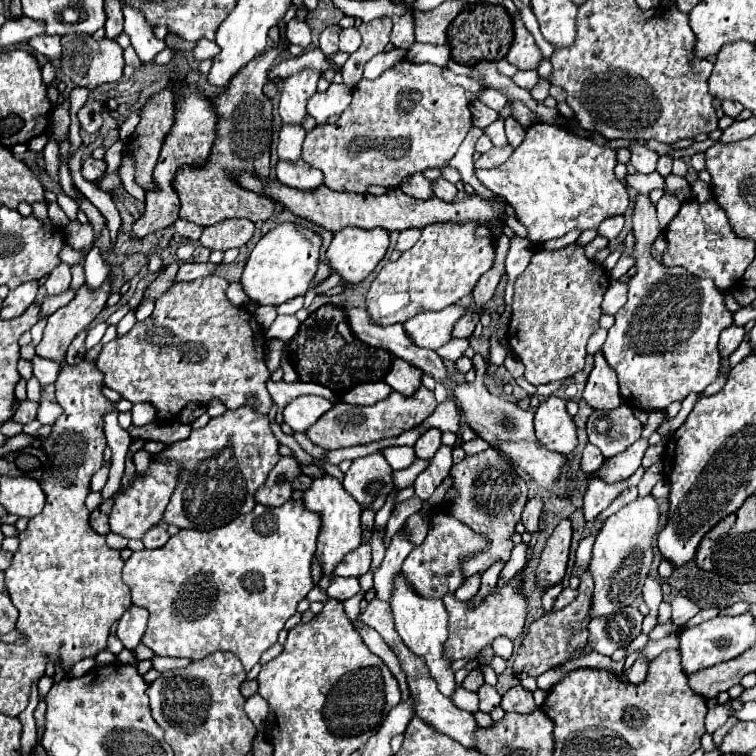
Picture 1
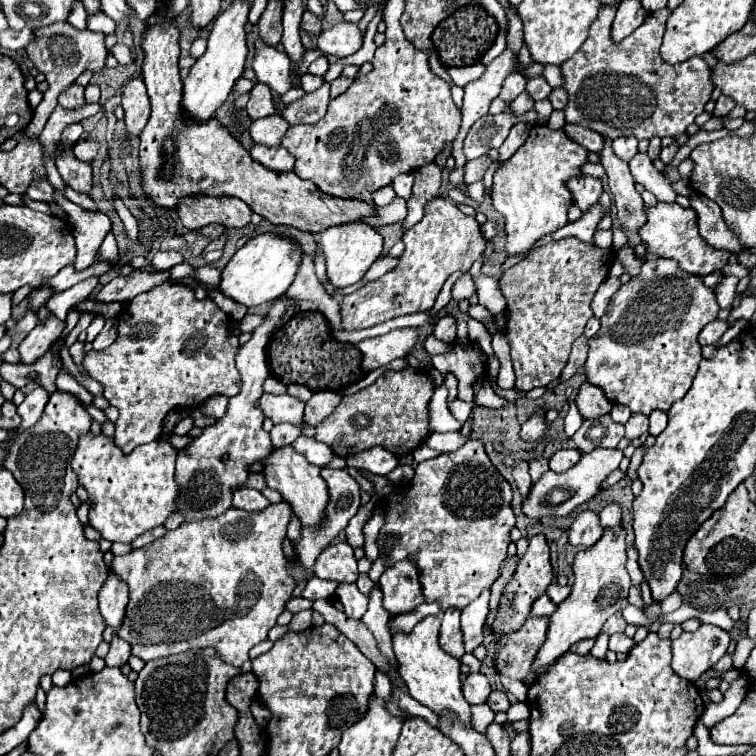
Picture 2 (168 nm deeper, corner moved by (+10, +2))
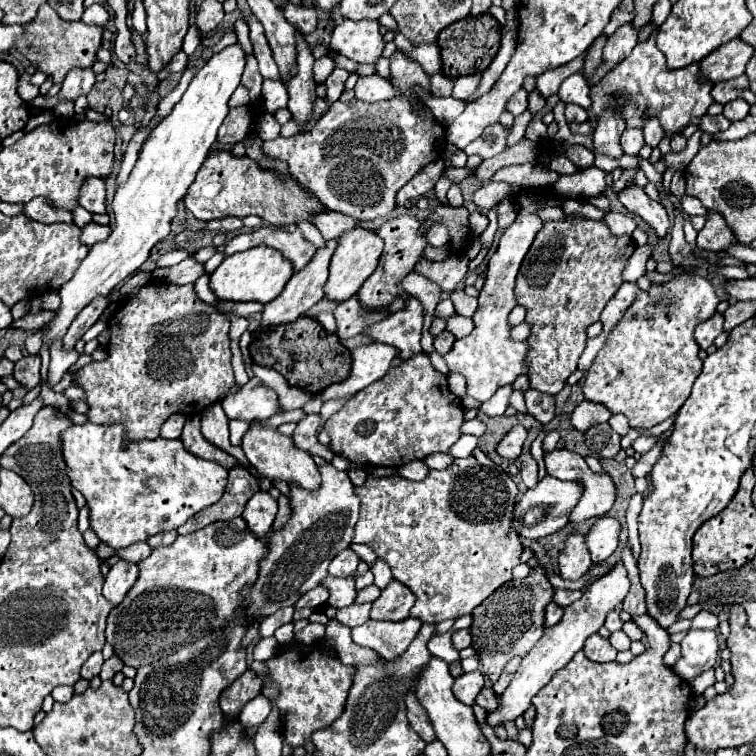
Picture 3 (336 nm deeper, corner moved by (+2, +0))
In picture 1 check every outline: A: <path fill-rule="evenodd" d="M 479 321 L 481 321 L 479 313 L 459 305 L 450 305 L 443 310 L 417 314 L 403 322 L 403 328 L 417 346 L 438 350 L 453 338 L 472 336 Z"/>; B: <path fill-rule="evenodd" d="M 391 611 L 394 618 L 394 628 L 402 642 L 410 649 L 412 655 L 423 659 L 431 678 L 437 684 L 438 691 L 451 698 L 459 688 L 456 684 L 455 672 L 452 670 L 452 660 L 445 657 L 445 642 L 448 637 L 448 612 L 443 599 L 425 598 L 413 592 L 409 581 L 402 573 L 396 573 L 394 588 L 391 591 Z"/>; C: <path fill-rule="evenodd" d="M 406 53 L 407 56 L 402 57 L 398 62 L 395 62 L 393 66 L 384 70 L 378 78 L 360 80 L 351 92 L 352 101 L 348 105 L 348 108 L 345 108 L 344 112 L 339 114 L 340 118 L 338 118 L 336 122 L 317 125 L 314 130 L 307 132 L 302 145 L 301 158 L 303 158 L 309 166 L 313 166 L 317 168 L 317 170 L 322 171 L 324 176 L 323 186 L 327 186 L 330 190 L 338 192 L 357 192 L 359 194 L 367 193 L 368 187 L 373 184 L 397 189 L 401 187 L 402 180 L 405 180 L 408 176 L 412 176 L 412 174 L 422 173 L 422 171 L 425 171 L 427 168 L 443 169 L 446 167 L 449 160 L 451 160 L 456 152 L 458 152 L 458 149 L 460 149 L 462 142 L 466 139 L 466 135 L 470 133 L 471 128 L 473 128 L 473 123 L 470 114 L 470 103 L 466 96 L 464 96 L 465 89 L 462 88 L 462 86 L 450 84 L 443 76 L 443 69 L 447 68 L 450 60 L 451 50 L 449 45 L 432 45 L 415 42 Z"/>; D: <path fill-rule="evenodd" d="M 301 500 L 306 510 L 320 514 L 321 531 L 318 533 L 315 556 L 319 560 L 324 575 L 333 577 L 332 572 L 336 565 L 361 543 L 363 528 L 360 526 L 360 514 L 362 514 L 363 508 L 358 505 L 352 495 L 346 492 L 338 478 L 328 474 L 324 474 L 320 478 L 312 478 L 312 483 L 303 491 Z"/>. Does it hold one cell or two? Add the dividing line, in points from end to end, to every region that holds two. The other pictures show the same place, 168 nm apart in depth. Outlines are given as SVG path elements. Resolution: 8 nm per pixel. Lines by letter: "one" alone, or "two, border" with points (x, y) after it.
A: two, border (468, 310), (453, 325), (450, 333), (452, 338)
B: one
C: two, border (405, 57), (417, 63), (435, 63), (442, 69)
D: one

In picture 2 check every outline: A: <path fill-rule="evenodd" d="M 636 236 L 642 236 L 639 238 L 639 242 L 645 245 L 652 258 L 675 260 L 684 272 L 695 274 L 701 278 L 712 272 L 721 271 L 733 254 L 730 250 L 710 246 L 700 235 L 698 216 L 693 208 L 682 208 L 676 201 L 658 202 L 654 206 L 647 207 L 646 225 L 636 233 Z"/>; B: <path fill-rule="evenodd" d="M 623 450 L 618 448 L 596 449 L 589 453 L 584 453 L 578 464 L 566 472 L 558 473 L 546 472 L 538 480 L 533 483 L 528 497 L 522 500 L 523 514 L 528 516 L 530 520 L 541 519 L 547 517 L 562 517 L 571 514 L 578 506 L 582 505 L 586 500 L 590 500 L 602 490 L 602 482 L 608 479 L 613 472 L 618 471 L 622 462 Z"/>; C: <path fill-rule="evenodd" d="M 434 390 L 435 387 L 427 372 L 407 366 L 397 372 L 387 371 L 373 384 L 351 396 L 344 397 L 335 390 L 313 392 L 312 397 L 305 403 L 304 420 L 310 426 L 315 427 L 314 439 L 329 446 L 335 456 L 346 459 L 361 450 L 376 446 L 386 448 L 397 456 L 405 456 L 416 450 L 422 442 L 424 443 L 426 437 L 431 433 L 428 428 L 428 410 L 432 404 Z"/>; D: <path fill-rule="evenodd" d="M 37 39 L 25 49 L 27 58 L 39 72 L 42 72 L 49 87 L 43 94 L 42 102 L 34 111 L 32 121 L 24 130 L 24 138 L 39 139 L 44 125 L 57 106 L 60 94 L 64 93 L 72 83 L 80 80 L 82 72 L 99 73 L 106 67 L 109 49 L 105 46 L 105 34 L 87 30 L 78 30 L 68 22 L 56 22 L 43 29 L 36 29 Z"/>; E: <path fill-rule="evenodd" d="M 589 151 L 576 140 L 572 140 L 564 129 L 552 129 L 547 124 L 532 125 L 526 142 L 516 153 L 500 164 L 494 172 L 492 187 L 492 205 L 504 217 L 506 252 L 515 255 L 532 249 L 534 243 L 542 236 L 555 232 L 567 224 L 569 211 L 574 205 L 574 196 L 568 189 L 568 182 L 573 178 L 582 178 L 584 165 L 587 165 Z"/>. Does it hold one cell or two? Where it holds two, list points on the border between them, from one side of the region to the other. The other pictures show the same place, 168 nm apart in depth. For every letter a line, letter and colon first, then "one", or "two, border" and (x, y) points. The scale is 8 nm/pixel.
A: one
B: one
C: two, border (344, 397), (330, 413), (315, 427)
D: one
E: one

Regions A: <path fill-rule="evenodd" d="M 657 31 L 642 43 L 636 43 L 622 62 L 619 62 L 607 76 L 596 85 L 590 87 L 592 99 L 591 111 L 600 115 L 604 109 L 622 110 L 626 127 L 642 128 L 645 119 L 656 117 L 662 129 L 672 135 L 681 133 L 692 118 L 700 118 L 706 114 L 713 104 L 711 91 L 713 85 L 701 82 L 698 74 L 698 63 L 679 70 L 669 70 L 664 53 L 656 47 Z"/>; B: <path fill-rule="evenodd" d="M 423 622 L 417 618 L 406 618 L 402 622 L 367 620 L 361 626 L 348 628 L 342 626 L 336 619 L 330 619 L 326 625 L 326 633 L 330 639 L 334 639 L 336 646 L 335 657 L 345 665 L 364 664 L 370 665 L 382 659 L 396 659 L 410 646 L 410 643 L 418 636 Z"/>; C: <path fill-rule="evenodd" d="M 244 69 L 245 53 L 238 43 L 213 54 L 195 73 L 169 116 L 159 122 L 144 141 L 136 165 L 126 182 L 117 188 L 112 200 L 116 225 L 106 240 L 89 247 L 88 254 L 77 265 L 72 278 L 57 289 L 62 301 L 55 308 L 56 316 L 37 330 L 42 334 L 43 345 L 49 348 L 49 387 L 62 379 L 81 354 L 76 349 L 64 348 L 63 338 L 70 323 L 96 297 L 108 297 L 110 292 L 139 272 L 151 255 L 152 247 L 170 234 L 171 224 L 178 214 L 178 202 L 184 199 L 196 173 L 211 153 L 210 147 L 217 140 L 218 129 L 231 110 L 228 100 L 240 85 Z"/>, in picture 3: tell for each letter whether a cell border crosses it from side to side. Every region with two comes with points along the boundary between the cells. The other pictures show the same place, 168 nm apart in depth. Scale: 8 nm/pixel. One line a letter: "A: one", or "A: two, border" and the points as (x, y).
A: one
B: two, border (351, 629), (350, 636), (356, 643), (371, 648), (383, 658)
C: one

